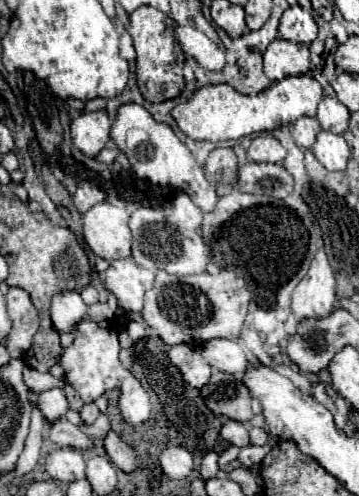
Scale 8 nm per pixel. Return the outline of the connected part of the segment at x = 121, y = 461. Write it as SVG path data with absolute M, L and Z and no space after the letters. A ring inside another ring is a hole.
M109 431L103 443L105 443L107 455L111 457L113 465L115 465L119 471L123 471L123 473L133 473L133 471L139 467L139 465L137 465L137 459L135 459L135 451L133 451L127 443L123 443L115 431Z

